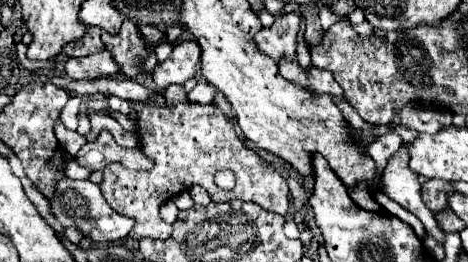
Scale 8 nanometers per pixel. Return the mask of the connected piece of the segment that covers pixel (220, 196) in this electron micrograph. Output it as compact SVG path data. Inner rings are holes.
M137 103L135 107L141 151L145 155L153 155L155 167L151 171L127 171L121 164L113 163L105 167L101 183L101 191L107 203L117 213L137 219L135 231L131 231L133 239L167 239L173 227L160 218L160 207L165 201L169 201L181 191L191 189L193 185L205 187L211 201L215 203L239 199L253 201L271 213L287 213L287 181L267 161L263 161L255 151L247 149L237 139L231 121L221 113L215 103L181 103L173 105L173 109L161 109L149 103ZM223 169L231 169L237 177L237 185L233 191L223 191L213 183L213 175Z

